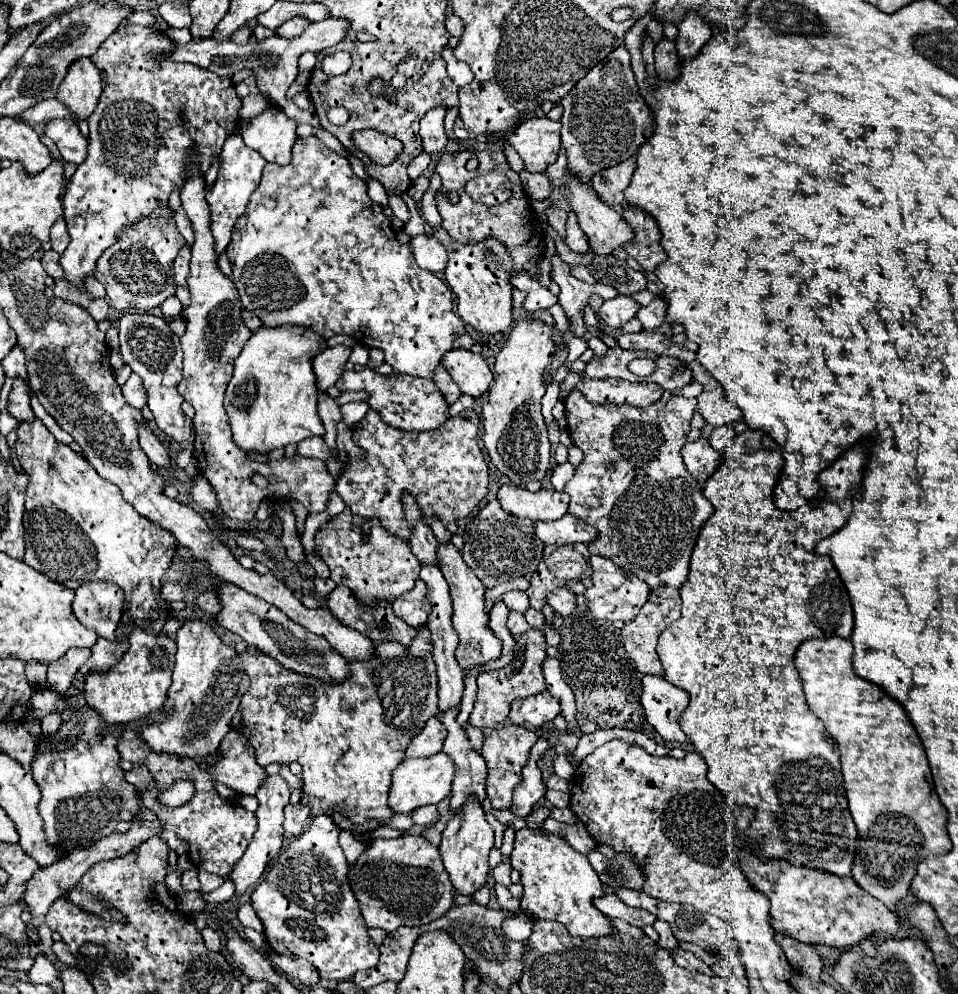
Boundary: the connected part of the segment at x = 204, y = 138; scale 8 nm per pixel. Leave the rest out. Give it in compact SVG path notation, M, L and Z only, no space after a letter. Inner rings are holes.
M127 24L127 26L123 26L123 28L119 28L113 36L109 36L109 40L105 40L105 44L101 44L101 48L91 56L91 62L101 70L101 72L105 72L105 76L107 76L107 80L105 80L105 86L103 86L103 94L101 94L101 100L99 100L99 104L97 104L97 112L93 112L93 116L89 118L89 156L87 156L87 160L83 162L83 164L79 164L79 168L75 170L75 174L73 174L73 178L71 178L71 182L69 182L69 186L67 186L67 194L65 194L65 198L63 198L63 212L65 212L65 222L67 222L67 230L69 230L69 236L71 236L71 242L69 242L69 246L67 246L67 250L61 254L61 266L63 266L63 270L65 270L65 278L73 284L73 286L83 286L83 278L87 276L87 274L93 274L93 268L95 268L95 264L97 264L97 258L103 254L103 250L105 248L109 248L111 244L115 244L117 242L117 238L119 238L119 234L129 226L129 224L133 224L133 222L137 222L141 216L145 216L145 214L149 214L149 212L153 212L153 208L165 208L167 206L167 198L169 198L169 194L173 192L173 190L177 190L177 188L181 188L183 184L185 184L185 178L189 176L189 168L191 168L191 164L197 164L197 170L199 170L199 174L207 174L207 170L211 168L211 162L213 162L213 158L217 158L219 162L221 162L221 158L219 158L219 154L221 154L221 148L223 148L223 144L225 144L225 140L231 136L231 134L235 134L237 132L237 128L239 128L239 108L241 108L241 98L235 94L235 86L233 86L233 82L231 82L231 78L221 78L221 76L215 76L213 72L209 72L209 70L205 70L205 68L197 68L195 64L177 64L177 62L173 62L173 60L167 60L167 54L171 54L173 52L173 48L175 48L175 42L173 40L169 40L169 36L165 34L165 32L159 32L159 30L155 30L155 28L145 28L145 26L137 26L137 24Z

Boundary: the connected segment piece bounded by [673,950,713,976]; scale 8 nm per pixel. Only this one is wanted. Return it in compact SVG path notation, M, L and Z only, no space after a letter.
M677 950L673 952L673 960L683 966L683 968L689 968L689 970L695 970L695 972L701 972L701 974L709 974L713 976L713 970L703 962L699 960L693 952L687 952L687 950Z

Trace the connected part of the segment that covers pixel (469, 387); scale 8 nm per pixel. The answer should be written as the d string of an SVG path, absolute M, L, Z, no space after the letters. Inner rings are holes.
M449 350L449 354L443 356L441 364L451 374L461 394L479 398L489 390L493 382L493 374L485 358L481 354L473 354L471 350Z

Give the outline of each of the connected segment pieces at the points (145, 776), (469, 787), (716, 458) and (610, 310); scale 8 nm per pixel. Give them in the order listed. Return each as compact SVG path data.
M133 764L133 768L125 774L125 782L129 782L131 786L135 786L135 790L139 794L143 794L145 790L155 786L155 780L151 776L151 772L147 770L145 764Z
M449 708L441 714L441 722L447 728L443 752L453 758L457 768L453 780L453 796L449 800L449 808L453 814L457 814L471 796L475 796L477 802L481 804L485 800L485 780L487 780L485 760L471 746L463 726L457 724L457 714L459 708Z
M699 438L695 442L687 442L683 446L681 454L683 454L683 462L685 462L689 474L699 484L703 484L717 470L717 466L723 460L723 456L717 450L713 450L711 444L703 438Z
M615 296L613 300L601 304L599 318L611 328L621 328L627 320L637 314L639 308L639 302L635 302L631 296Z

